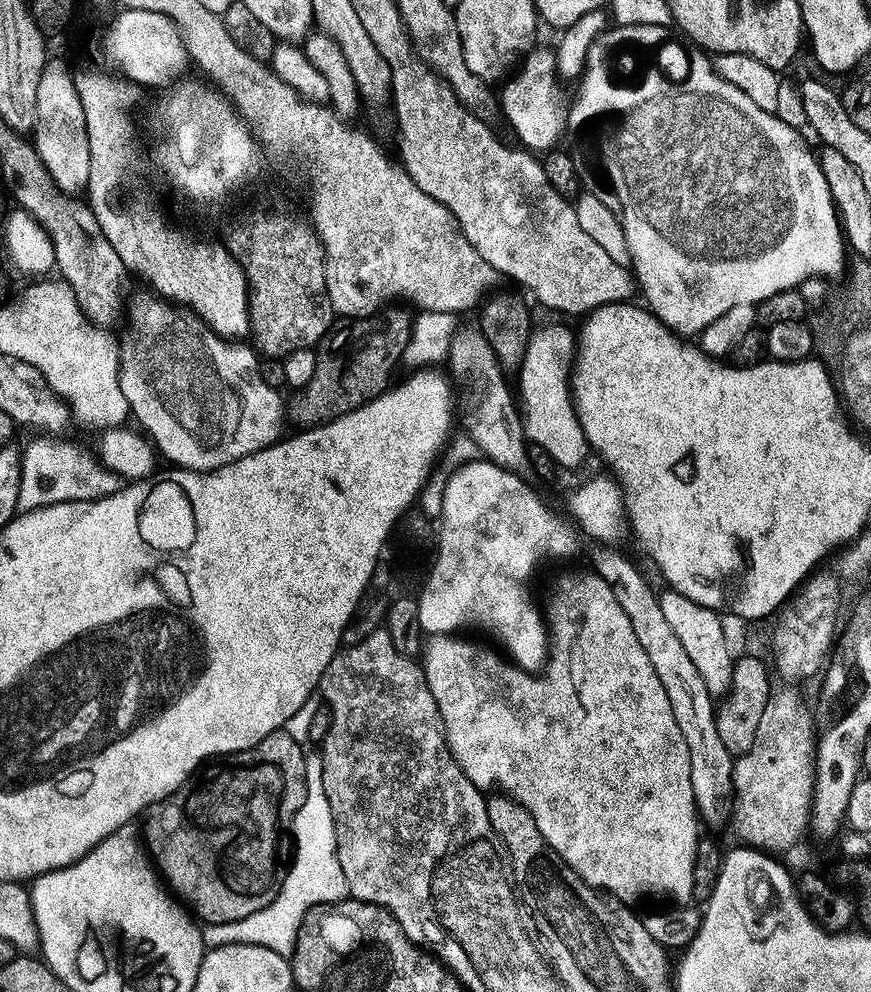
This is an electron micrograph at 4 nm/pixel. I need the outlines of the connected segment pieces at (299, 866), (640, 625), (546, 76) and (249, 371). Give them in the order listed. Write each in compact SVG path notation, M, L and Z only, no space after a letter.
M319 751L307 753L308 777L306 778L306 798L302 806L297 810L296 817L292 819L291 835L296 835L296 857L288 868L288 873L283 873L279 881L276 897L270 906L250 914L250 918L242 918L238 922L226 922L225 924L210 924L203 929L204 943L208 948L217 948L223 944L253 944L264 946L274 950L274 954L288 958L291 957L296 945L296 935L302 926L302 918L311 908L319 904L333 904L335 900L343 900L349 895L346 886L346 874L342 874L342 866L338 866L338 854L336 853L336 831L334 830L334 818L330 814L330 802L326 798L324 789L324 773L321 768L322 756Z
M610 546L595 548L591 567L611 587L615 601L630 618L635 637L654 666L654 672L670 703L675 724L686 742L690 757L690 784L697 815L703 823L705 821L714 828L723 823L725 825L730 810L734 758L718 735L713 697L706 690L705 682L693 662L687 657L673 626L664 617L657 591L652 590L645 576L622 553L616 551L618 549Z
M533 47L515 69L511 79L503 85L505 88L498 92L498 108L504 111L513 134L521 140L517 141L528 150L551 149L555 145L552 143L559 136L561 139L566 128L566 105L564 106L564 92L560 89L562 81L556 73L556 53L551 47L540 47Z
M144 290L141 296L136 296L127 301L126 304L126 322L128 320L128 333L119 345L120 353L120 385L122 394L126 394L131 415L140 416L144 423L143 431L147 439L154 445L155 451L161 457L165 456L169 460L169 465L186 472L217 472L222 466L230 462L238 462L238 458L246 458L258 450L268 448L281 439L284 424L286 425L286 404L274 389L268 385L266 377L260 373L261 357L258 355L255 347L244 345L244 342L232 342L225 340L222 336L217 336L203 320L197 318L191 311L181 310L175 303L169 302L151 291Z

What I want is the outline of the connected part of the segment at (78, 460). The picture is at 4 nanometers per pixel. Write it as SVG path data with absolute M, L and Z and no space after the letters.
M32 438L28 449L23 450L19 457L20 464L20 485L18 486L17 502L25 512L32 512L36 508L45 508L58 502L86 502L106 498L114 494L122 487L121 477L111 472L100 463L95 455L83 452L76 444L63 444L60 438Z

